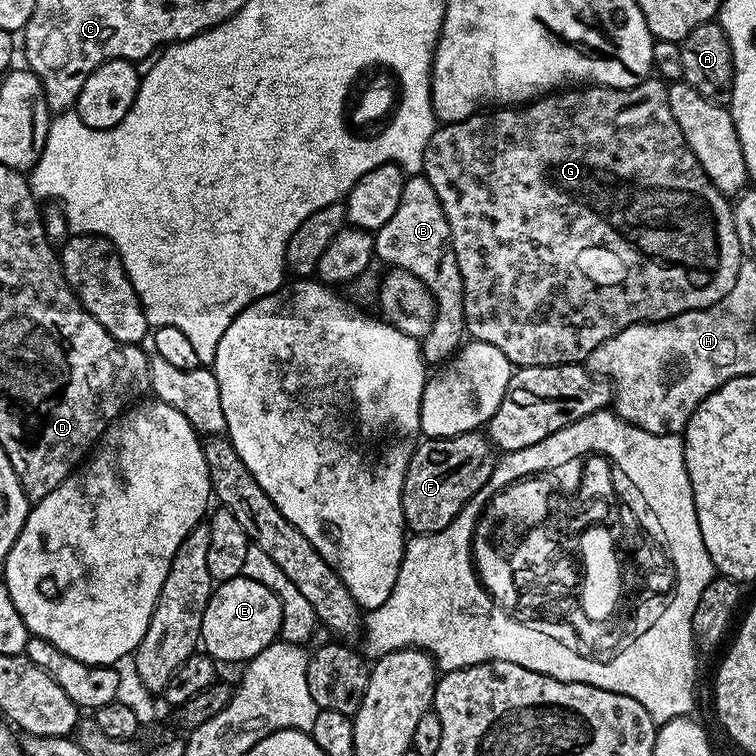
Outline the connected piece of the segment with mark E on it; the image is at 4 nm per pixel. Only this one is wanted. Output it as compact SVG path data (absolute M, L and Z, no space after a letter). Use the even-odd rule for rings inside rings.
M239 575L217 583L202 614L200 644L217 662L243 665L278 640L282 626L280 599L260 582Z

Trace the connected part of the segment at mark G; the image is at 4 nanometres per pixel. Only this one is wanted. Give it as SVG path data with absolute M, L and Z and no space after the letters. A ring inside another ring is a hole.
M649 78L649 79L646 79L646 80L644 80L644 81L642 81L642 83L641 83L641 84L639 84L639 85L638 85L638 86L634 86L634 87L633 87L633 88L605 88L605 87L603 87L603 86L588 86L588 87L585 87L585 88L588 88L588 89L586 89L586 90L585 90L585 92L564 92L564 91L568 91L568 90L560 90L560 91L557 91L557 92L556 92L556 93L555 93L555 94L549 94L549 95L547 95L547 96L541 96L541 97L539 97L539 98L537 98L537 99L535 99L535 100L533 100L533 101L531 101L531 102L529 102L529 103L527 103L527 104L525 104L525 105L523 105L523 106L500 106L500 107L497 107L497 108L496 108L496 109L495 109L495 111L492 111L492 110L481 110L481 111L479 111L479 112L477 112L477 113L476 113L476 115L475 115L475 116L468 116L468 117L467 117L467 118L465 118L465 119L464 119L464 120L459 120L459 121L458 121L458 122L454 122L454 123L453 123L453 124L445 124L445 123L441 123L441 124L440 124L440 125L439 125L439 127L437 127L437 129L436 129L436 133L435 133L435 134L434 134L434 135L433 135L433 136L431 136L431 137L430 137L430 139L429 139L429 140L428 140L428 145L427 145L427 146L426 146L426 150L425 150L425 151L424 151L424 155L423 155L423 157L422 157L422 174L423 174L423 175L424 175L424 176L425 176L425 178L426 178L426 179L427 179L427 180L428 180L428 181L429 181L429 182L430 182L430 186L434 186L434 190L435 190L435 191L436 191L436 193L437 193L437 194L438 194L438 202L439 202L439 203L440 203L440 205L441 205L441 206L442 206L442 210L443 210L443 211L444 211L444 213L445 213L445 214L446 214L446 222L447 222L447 223L448 223L448 225L449 225L449 226L450 226L450 234L451 234L451 235L452 235L452 245L453 245L453 246L454 246L454 254L455 254L455 255L456 255L456 261L457 261L457 262L458 262L458 270L459 270L459 271L460 271L460 273L461 273L461 274L462 274L462 286L463 286L463 287L464 287L464 326L465 326L465 329L466 329L466 332L467 332L467 335L468 335L468 336L469 336L469 337L471 337L471 339L473 339L473 340L481 340L481 341L482 341L482 342L486 342L486 343L489 343L489 344L491 344L491 346L498 346L498 348L499 348L499 350L502 350L502 352L503 352L503 354L506 354L506 358L508 358L508 359L509 359L509 362L510 362L510 363L511 363L511 364L512 364L512 365L513 365L513 366L515 366L515 367L516 367L516 368L541 368L541 367L542 367L542 366L550 366L550 365L551 365L551 364L578 364L578 363L581 363L581 362L584 362L584 361L587 361L587 359L588 359L588 356L589 356L589 355L590 355L590 353L591 353L591 352L593 352L593 350L594 350L594 349L596 349L596 348L597 348L597 347L598 347L598 346L602 346L602 342L606 342L606 338L610 338L610 337L611 337L611 336L613 336L613 335L614 335L614 334L618 334L618 333L619 333L619 332L621 332L621 331L622 331L622 330L626 330L626 329L627 329L627 328L628 328L628 327L630 327L630 325L631 325L631 324L646 324L646 323L649 323L649 322L655 322L655 321L657 321L657 320L669 320L669 319L670 319L670 318L671 318L671 317L672 317L672 316L677 316L677 315L678 315L678 314L682 314L682 313L683 313L683 312L693 312L693 311L694 311L694 310L698 310L698 309L699 309L699 308L709 308L709 307L710 307L710 306L714 306L714 305L715 305L715 304L717 304L717 303L718 303L718 301L719 301L719 300L721 300L721 299L722 299L722 298L726 298L726 294L730 294L730 290L734 290L734 282L735 282L735 281L736 281L736 279L737 279L737 278L738 278L738 270L739 270L739 269L740 269L740 265L741 265L741 263L742 263L742 253L741 253L741 250L740 250L740 247L739 247L739 246L738 246L738 234L737 234L737 233L736 233L736 231L735 231L735 230L734 230L734 218L733 218L733 217L732 217L732 204L731 204L731 203L730 203L730 200L729 200L729 197L727 197L727 196L725 196L725 195L724 195L724 193L723 193L723 192L719 192L719 191L718 191L718 190L717 190L717 188L716 188L716 187L714 187L714 185L712 185L712 183L711 183L711 182L710 182L710 178L706 178L706 174L705 174L705 173L704 173L704 171L703 171L703 170L702 170L702 166L698 166L698 158L694 158L694 154L693 154L693 153L692 153L692 151L691 151L691 150L690 150L690 146L686 146L686 138L682 138L682 130L678 130L678 122L674 122L674 114L670 114L670 106L669 106L669 105L668 105L668 84L667 84L667 83L665 83L665 81L663 81L663 80L661 80L661 79L659 79L659 78Z

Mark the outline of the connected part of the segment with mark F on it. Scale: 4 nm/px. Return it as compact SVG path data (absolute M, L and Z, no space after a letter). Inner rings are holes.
M480 430L421 441L417 448L411 449L408 458L402 486L402 510L405 525L413 533L427 534L450 526L452 519L467 506L470 498L486 486L490 474L494 474L496 469L498 452Z

